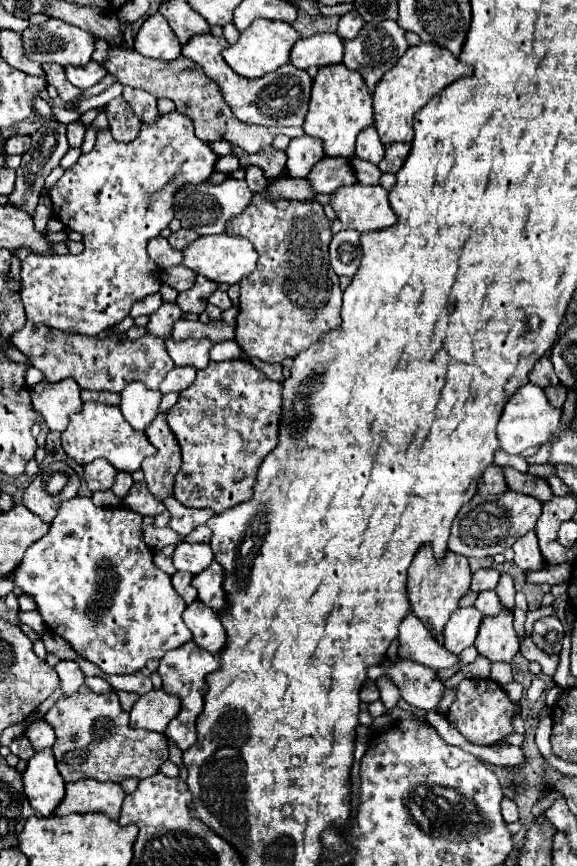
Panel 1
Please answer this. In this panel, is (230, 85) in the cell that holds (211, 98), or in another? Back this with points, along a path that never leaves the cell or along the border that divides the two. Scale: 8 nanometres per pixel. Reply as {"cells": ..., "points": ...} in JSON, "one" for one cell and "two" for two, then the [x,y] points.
{"cells":"two","points":[[203,71],[212,80],[215,80],[215,83],[218,83],[223,99],[226,100],[231,111],[236,115]]}

